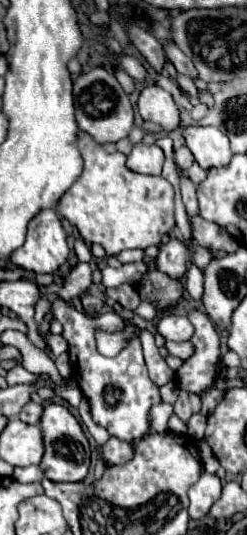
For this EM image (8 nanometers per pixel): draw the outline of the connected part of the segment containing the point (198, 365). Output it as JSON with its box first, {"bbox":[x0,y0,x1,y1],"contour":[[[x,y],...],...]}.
{"bbox":[176,309,222,397],"contour":[[[192,309],[188,311],[186,317],[194,325],[194,335],[190,339],[194,345],[194,353],[176,371],[176,381],[180,389],[204,397],[206,391],[214,385],[218,375],[222,359],[220,337],[206,313]]]}

